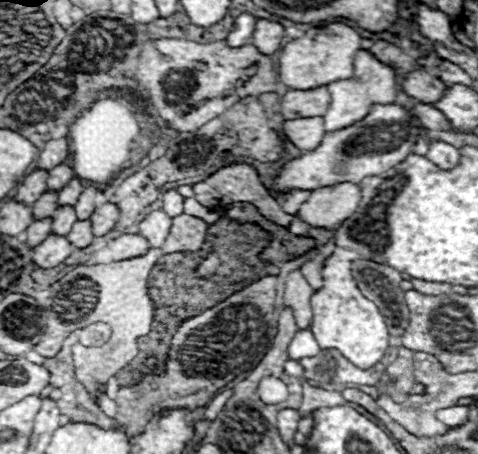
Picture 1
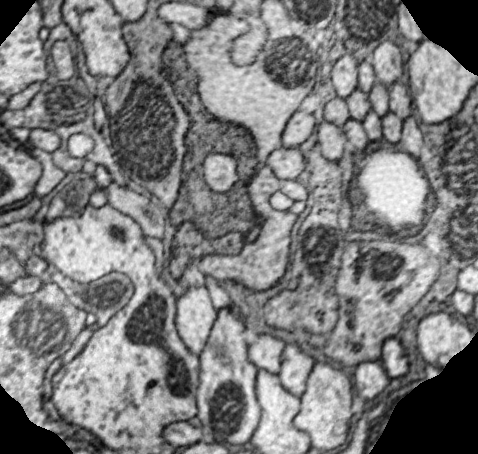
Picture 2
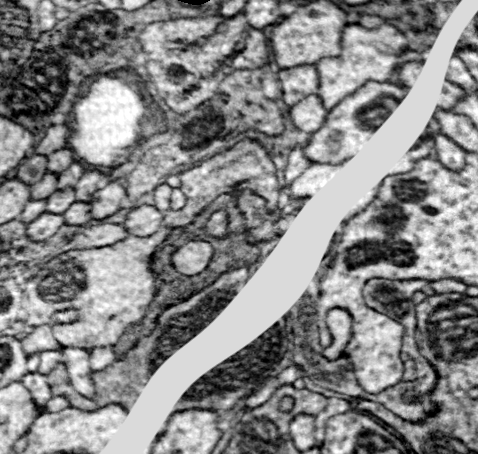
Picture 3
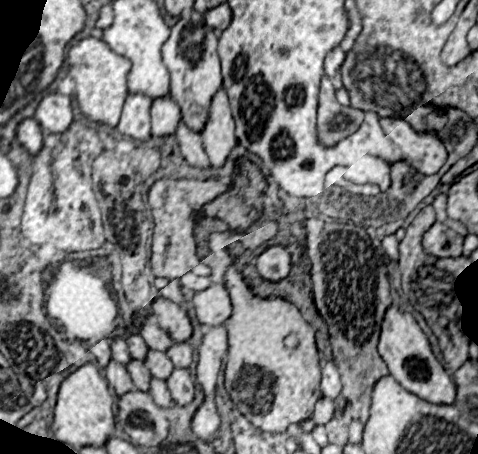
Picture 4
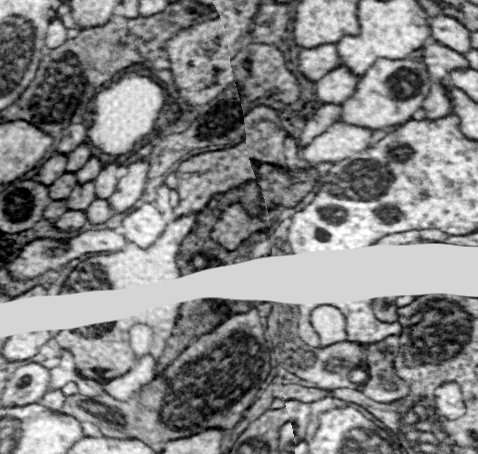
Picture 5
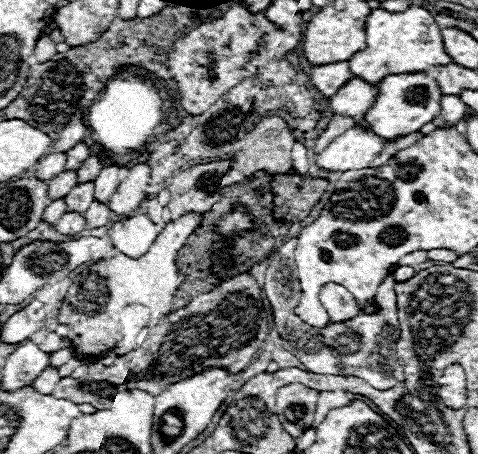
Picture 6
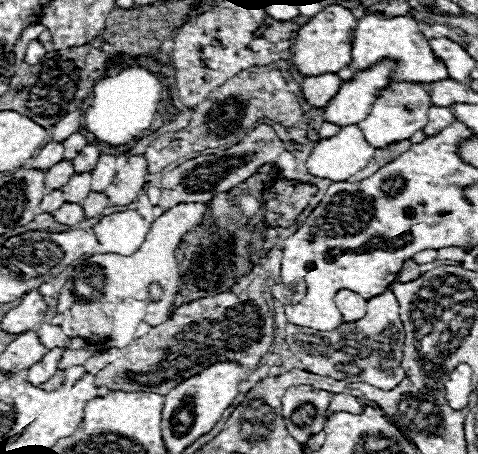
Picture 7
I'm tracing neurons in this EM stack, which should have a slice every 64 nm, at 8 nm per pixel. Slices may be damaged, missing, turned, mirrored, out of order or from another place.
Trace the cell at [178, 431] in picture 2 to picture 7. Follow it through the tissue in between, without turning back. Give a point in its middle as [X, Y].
[438, 116]

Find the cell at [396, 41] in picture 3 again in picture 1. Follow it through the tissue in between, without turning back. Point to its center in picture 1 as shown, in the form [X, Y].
[375, 84]

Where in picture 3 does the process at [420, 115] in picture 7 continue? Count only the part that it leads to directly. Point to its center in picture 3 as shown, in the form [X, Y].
[379, 111]

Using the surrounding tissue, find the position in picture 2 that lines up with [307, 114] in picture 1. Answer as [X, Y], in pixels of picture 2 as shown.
[283, 359]

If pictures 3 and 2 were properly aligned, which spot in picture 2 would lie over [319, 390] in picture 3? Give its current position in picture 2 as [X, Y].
[73, 176]

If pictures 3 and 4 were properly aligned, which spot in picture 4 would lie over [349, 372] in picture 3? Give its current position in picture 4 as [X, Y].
[413, 178]

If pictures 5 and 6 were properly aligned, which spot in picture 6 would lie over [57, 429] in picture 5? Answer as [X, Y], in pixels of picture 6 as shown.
[50, 418]

